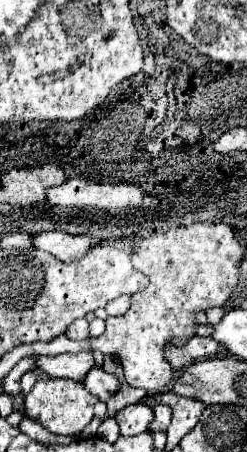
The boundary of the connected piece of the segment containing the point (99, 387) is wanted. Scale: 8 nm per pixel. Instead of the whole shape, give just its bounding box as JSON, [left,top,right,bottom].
[84,367,120,401]

